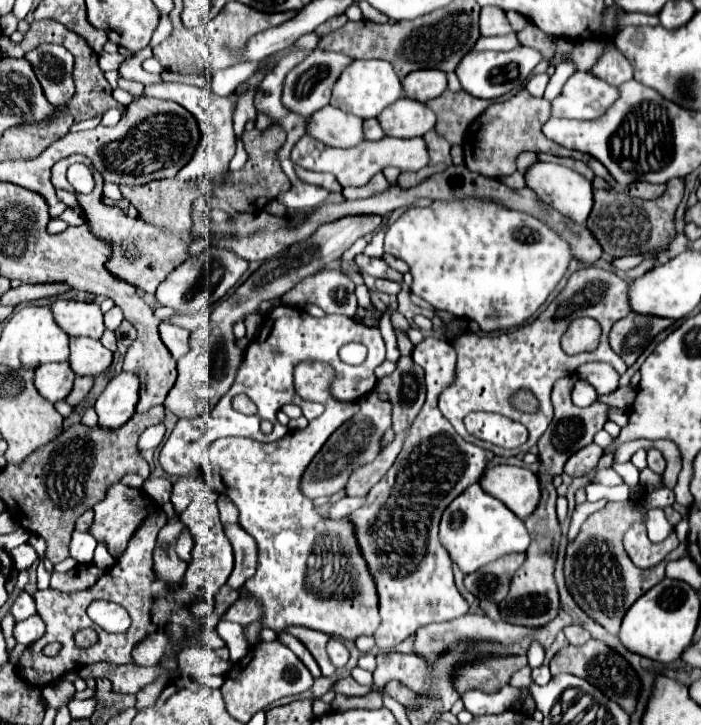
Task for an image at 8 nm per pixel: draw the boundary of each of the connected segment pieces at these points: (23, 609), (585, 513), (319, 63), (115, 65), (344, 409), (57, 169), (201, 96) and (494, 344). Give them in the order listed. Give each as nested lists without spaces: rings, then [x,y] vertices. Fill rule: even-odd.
[[[21,591],[19,597],[15,599],[11,613],[15,615],[15,621],[23,621],[31,615],[35,615],[35,601],[31,601],[31,595],[27,591]]]
[[[601,499],[596,503],[585,501],[585,503],[581,503],[581,505],[575,505],[575,511],[573,511],[573,515],[571,515],[571,523],[569,523],[569,533],[567,533],[569,543],[577,537],[577,533],[579,533],[579,529],[581,529],[583,521],[585,521],[593,511],[603,508],[606,503],[607,501],[605,499]]]
[[[313,49],[299,65],[295,65],[287,73],[287,77],[283,81],[283,95],[281,95],[283,107],[289,109],[291,113],[301,115],[301,117],[307,117],[307,115],[315,113],[317,109],[325,107],[331,99],[331,87],[339,79],[339,73],[345,69],[347,63],[351,63],[351,59],[341,55],[341,53]]]
[[[101,53],[99,55],[99,67],[103,71],[117,71],[129,57],[121,55],[121,53],[115,53],[115,55],[109,55],[109,53]]]
[[[305,361],[295,367],[296,393],[304,400],[321,400],[325,406],[325,413],[305,429],[289,431],[289,435],[273,443],[225,437],[211,445],[209,457],[215,459],[215,475],[221,477],[225,493],[239,509],[239,525],[259,547],[257,573],[243,585],[249,597],[239,597],[223,613],[221,619],[225,621],[243,627],[261,621],[263,627],[277,633],[289,625],[301,625],[349,641],[359,635],[373,635],[379,627],[375,583],[355,545],[351,523],[345,519],[329,521],[321,517],[311,499],[299,493],[303,469],[307,469],[329,435],[359,411],[359,403],[339,401],[331,395],[333,379],[335,371],[319,361]]]
[[[71,155],[71,157],[67,157],[67,159],[61,159],[59,163],[55,163],[53,165],[53,169],[51,169],[51,175],[53,175],[53,179],[51,179],[51,183],[53,183],[53,187],[55,189],[65,189],[65,191],[73,191],[73,187],[67,183],[67,169],[69,165],[73,165],[73,163],[85,163],[87,165],[87,159],[85,157],[79,157],[79,155]]]
[[[267,63],[263,67],[259,67],[245,83],[241,83],[237,87],[237,91],[229,97],[219,97],[215,93],[209,91],[209,87],[199,89],[199,87],[191,87],[191,85],[183,85],[183,83],[159,83],[159,85],[147,85],[145,87],[145,95],[149,97],[157,97],[157,99],[169,99],[179,103],[181,107],[185,107],[199,123],[199,129],[203,133],[203,139],[199,141],[197,151],[193,153],[191,161],[177,173],[177,179],[197,179],[207,175],[215,185],[219,185],[219,177],[223,177],[223,173],[227,171],[227,163],[231,161],[231,157],[235,155],[235,133],[233,133],[233,111],[239,99],[239,93],[251,87],[259,87],[259,83],[263,81],[263,77],[275,69],[275,63]]]
[[[597,265],[583,267],[569,277],[563,291],[549,303],[549,307],[533,323],[521,325],[515,331],[501,333],[501,335],[479,337],[475,333],[463,333],[455,341],[457,381],[455,381],[455,385],[451,385],[451,389],[443,391],[439,397],[439,409],[441,409],[443,417],[455,427],[455,431],[465,441],[482,447],[482,441],[467,433],[467,429],[463,425],[465,415],[471,411],[505,415],[513,421],[523,423],[529,431],[529,439],[519,449],[501,451],[497,455],[511,457],[511,455],[527,453],[539,441],[539,437],[545,433],[545,429],[549,427],[549,423],[553,419],[553,405],[551,405],[549,395],[551,395],[553,383],[559,377],[575,373],[579,365],[589,363],[589,361],[605,361],[605,363],[613,365],[619,375],[623,375],[627,371],[627,365],[623,363],[623,359],[609,347],[609,331],[611,331],[613,323],[617,323],[619,319],[623,319],[629,313],[627,289],[629,289],[627,279],[617,275],[613,269],[603,269]],[[575,317],[593,317],[595,321],[601,323],[603,335],[601,335],[601,343],[595,351],[581,353],[581,355],[563,353],[559,339],[565,333],[567,323],[573,321]],[[519,387],[527,387],[535,393],[535,397],[539,399],[537,413],[521,413],[509,405],[509,395],[513,391],[517,391]]]

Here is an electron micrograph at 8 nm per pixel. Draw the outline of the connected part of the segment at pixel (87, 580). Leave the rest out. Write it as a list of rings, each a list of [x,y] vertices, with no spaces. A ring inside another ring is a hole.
[[[81,565],[81,567],[71,569],[69,573],[53,573],[51,587],[59,591],[81,591],[95,585],[95,581],[99,581],[101,575],[103,571],[99,567]]]

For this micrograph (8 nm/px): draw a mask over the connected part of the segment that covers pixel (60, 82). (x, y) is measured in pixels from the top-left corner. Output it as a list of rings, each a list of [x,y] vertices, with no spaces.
[[[43,43],[25,53],[25,59],[31,63],[51,105],[61,107],[73,97],[73,55],[63,45]]]

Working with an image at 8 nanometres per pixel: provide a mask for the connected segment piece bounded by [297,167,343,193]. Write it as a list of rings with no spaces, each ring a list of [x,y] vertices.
[[[297,167],[297,177],[303,181],[303,183],[313,183],[313,185],[319,185],[327,191],[341,191],[343,187],[339,185],[339,181],[329,175],[329,173],[311,173],[311,171],[305,171],[303,167]]]

